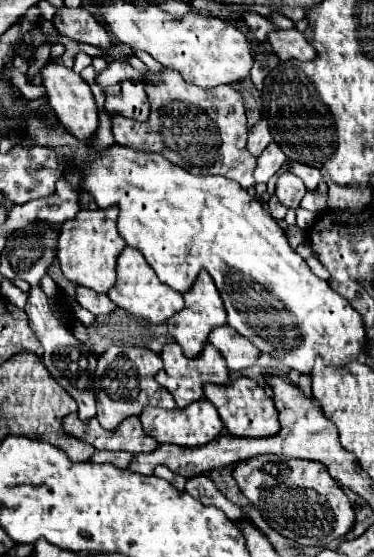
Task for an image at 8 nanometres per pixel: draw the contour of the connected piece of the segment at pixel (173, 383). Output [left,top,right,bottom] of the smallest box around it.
[155,342,229,408]

